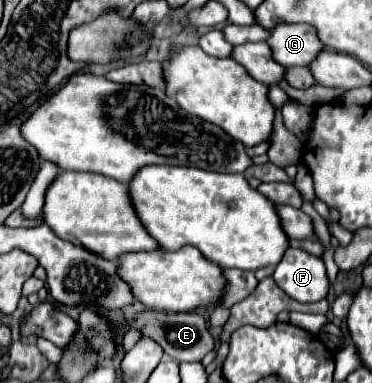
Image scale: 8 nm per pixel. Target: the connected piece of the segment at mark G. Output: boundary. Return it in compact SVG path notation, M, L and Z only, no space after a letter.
M279 23L277 27L269 29L267 45L271 47L271 57L283 67L307 67L323 49L315 29L307 27L305 23Z

